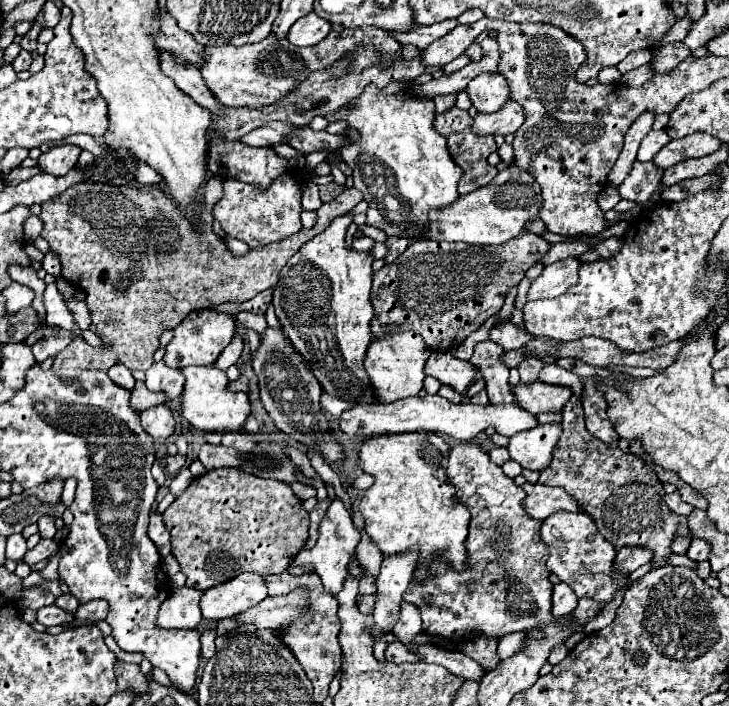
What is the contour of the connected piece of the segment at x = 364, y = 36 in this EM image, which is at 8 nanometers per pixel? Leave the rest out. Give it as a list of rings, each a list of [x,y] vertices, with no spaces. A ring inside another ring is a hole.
[[[334,25],[324,41],[312,47],[296,47],[288,39],[278,41],[274,35],[266,37],[260,43],[250,43],[242,47],[234,45],[220,45],[220,47],[204,47],[206,65],[202,67],[202,77],[206,79],[206,85],[210,85],[210,91],[222,101],[226,107],[252,107],[262,109],[276,101],[280,101],[286,93],[292,93],[298,89],[302,81],[308,79],[310,73],[322,71],[332,67],[340,57],[344,57],[352,47],[360,45],[374,45],[380,53],[378,67],[384,71],[398,63],[400,59],[400,43],[394,39],[390,31],[378,29],[378,27],[358,27],[358,29],[346,29],[342,25]]]

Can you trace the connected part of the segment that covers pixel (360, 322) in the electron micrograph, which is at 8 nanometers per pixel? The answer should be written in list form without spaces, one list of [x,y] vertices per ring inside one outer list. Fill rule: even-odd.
[[[354,213],[336,217],[322,233],[318,233],[314,239],[310,239],[298,249],[298,253],[282,269],[280,281],[274,287],[274,309],[292,345],[310,363],[314,377],[320,381],[324,391],[336,393],[346,401],[372,403],[374,393],[370,387],[370,379],[364,371],[364,353],[372,343],[370,321],[374,317],[374,309],[370,303],[370,285],[372,285],[374,257],[370,251],[354,251],[346,247],[346,231],[352,219],[354,219]],[[306,349],[314,349],[314,353],[306,357]]]

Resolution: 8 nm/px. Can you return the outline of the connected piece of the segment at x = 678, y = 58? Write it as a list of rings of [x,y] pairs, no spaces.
[[[682,41],[676,43],[666,43],[658,49],[652,51],[652,61],[650,67],[654,73],[670,73],[674,71],[686,57],[690,57],[690,49],[686,49],[686,45]]]

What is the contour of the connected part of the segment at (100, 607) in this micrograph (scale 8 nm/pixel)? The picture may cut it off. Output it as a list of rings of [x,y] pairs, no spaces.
[[[98,599],[98,601],[88,601],[84,605],[78,607],[76,611],[76,619],[82,619],[82,621],[100,621],[100,619],[106,619],[108,615],[108,603]]]

